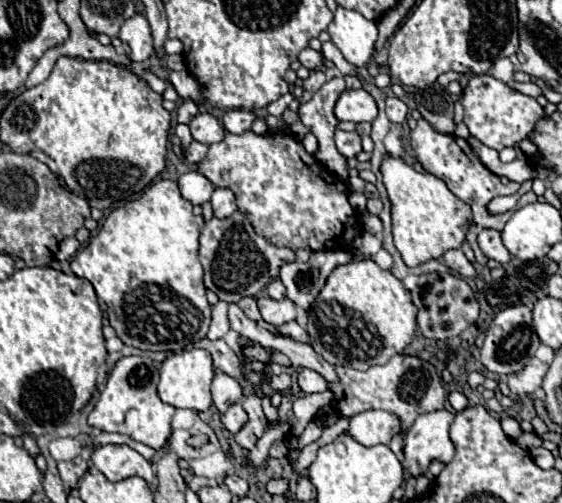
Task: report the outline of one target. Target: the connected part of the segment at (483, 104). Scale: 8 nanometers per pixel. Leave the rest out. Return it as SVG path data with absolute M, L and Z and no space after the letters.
M489 74L473 76L463 90L461 102L465 106L465 124L469 126L469 132L497 152L505 146L515 146L525 140L533 132L537 120L543 116L543 108L535 98L511 90L507 84L495 80Z

